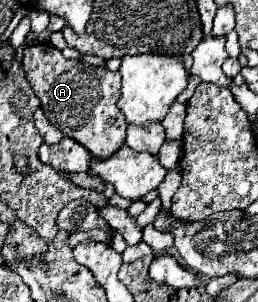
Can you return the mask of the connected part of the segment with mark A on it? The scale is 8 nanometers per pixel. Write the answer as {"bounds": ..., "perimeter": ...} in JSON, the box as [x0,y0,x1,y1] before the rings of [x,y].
{"bounds":[23,42,127,160],"perimeter":[[[45,42],[25,46],[23,72],[27,76],[27,82],[35,90],[37,98],[41,100],[45,118],[57,130],[61,130],[63,136],[83,144],[93,154],[93,158],[105,160],[125,144],[127,122],[115,106],[121,88],[119,72],[111,72],[105,68],[97,70],[95,66],[93,72],[85,72],[79,66],[73,66],[67,58],[63,58],[63,54],[57,48]]]}

